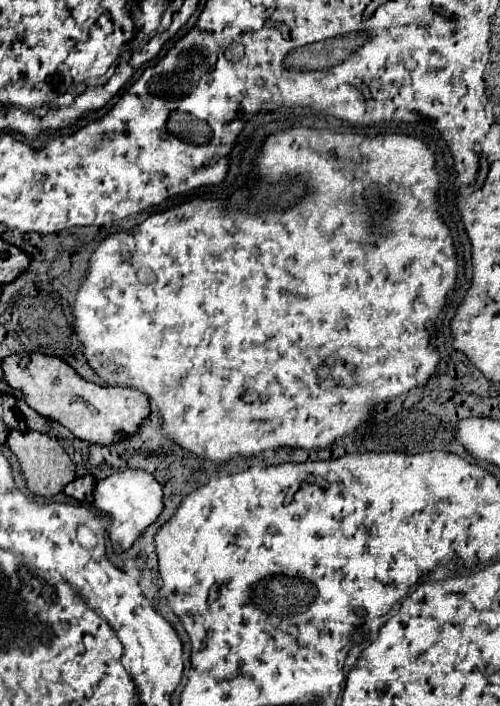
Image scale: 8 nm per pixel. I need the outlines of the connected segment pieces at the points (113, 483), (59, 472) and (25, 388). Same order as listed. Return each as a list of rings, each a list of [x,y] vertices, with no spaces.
[[[128,469],[122,473],[114,473],[96,483],[94,507],[98,509],[100,515],[110,519],[108,535],[110,535],[114,553],[124,553],[146,531],[146,527],[152,525],[158,519],[158,515],[162,513],[162,509],[164,509],[162,487],[150,473],[140,471],[140,469]]]
[[[12,431],[8,435],[6,441],[8,449],[16,455],[18,465],[22,469],[26,487],[30,493],[34,495],[42,495],[42,497],[54,497],[58,495],[70,481],[76,479],[76,471],[74,471],[74,463],[68,457],[68,453],[58,445],[58,441],[50,439],[46,433],[38,433],[38,431],[28,431],[28,433],[20,433],[20,431]]]
[[[40,353],[10,355],[2,361],[2,371],[10,387],[22,391],[26,403],[50,421],[72,431],[82,441],[94,445],[114,445],[138,433],[150,415],[150,403],[142,391],[128,387],[100,387],[84,381],[66,361]]]

